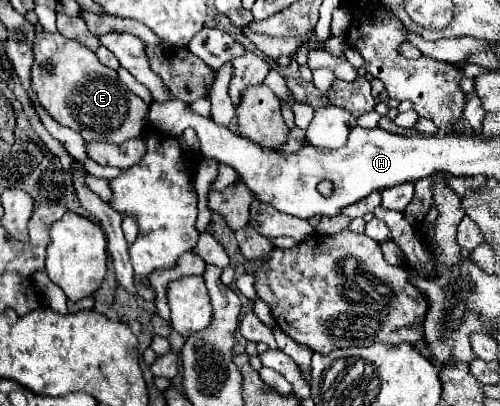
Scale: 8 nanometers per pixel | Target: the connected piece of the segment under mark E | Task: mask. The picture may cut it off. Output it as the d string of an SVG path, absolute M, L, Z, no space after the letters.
M36 32L34 64L30 68L30 84L42 108L62 126L76 130L86 140L126 142L138 138L146 126L148 104L132 92L124 92L116 70L104 66L98 56L60 32Z

